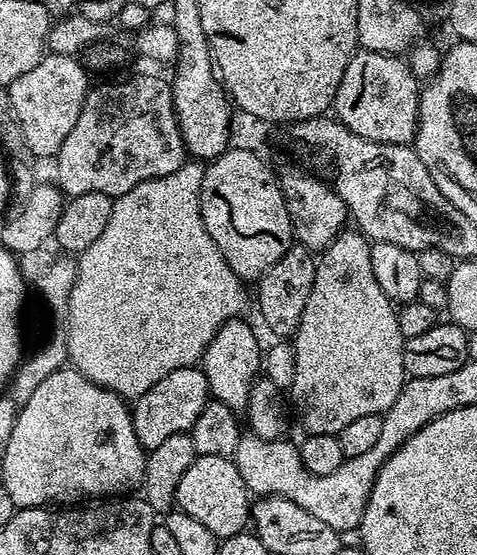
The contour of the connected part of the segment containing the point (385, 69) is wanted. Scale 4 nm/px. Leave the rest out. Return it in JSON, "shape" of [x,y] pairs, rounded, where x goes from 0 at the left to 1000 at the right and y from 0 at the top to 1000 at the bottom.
{"shape":[[[751,88],[711,144],[696,196],[706,218],[738,241],[780,256],[857,259],[874,245],[881,178],[878,150],[847,103]]]}

